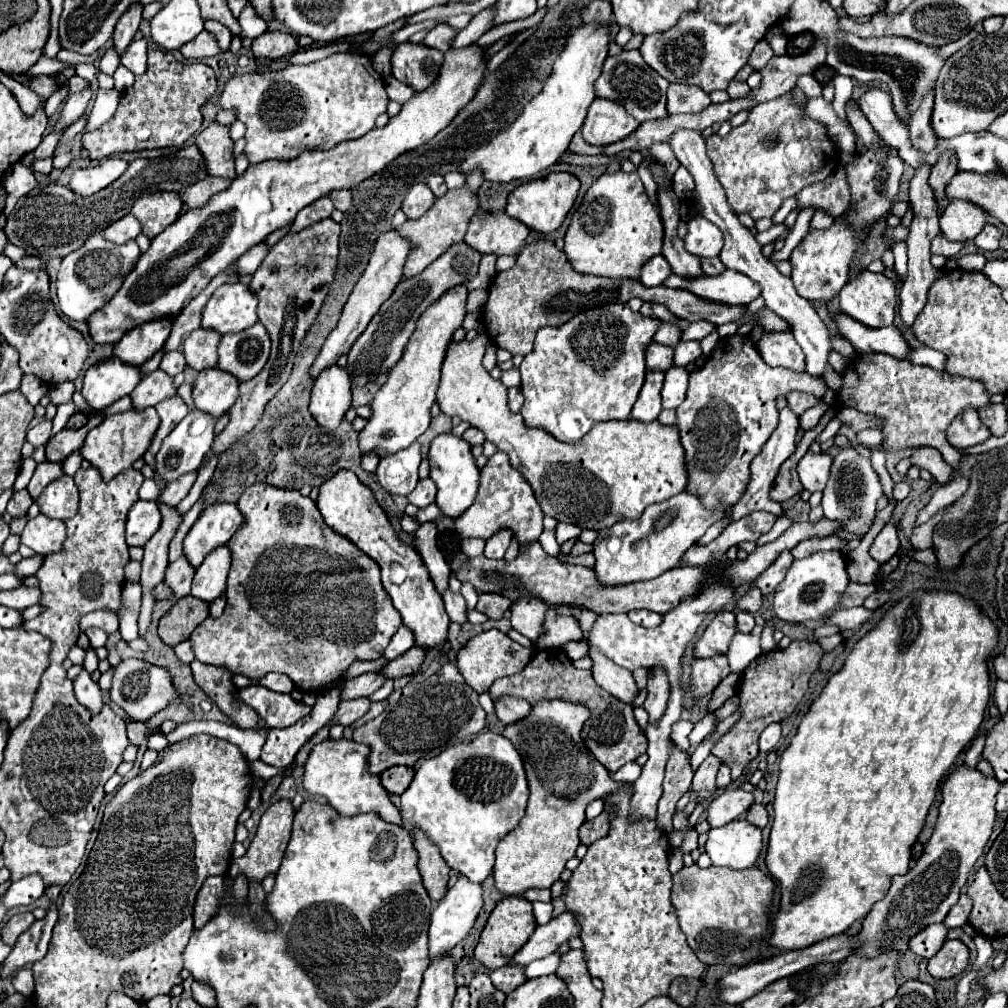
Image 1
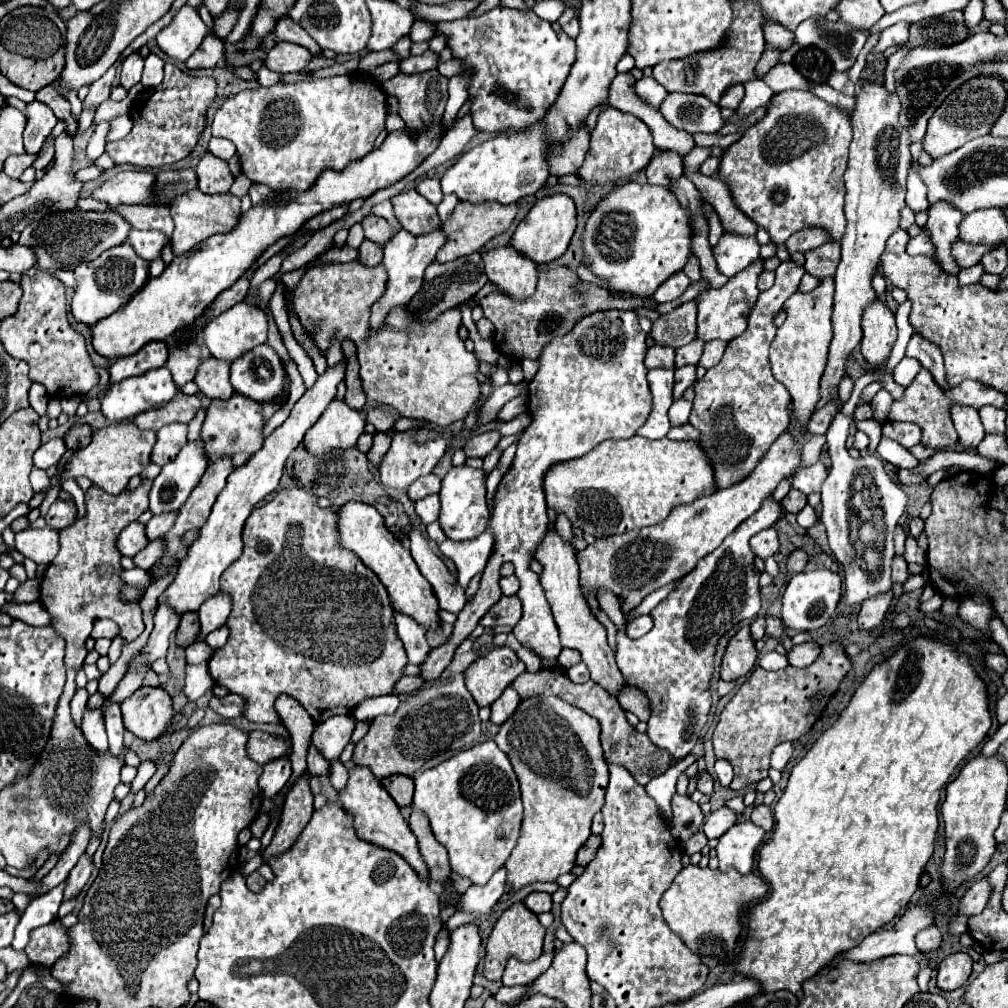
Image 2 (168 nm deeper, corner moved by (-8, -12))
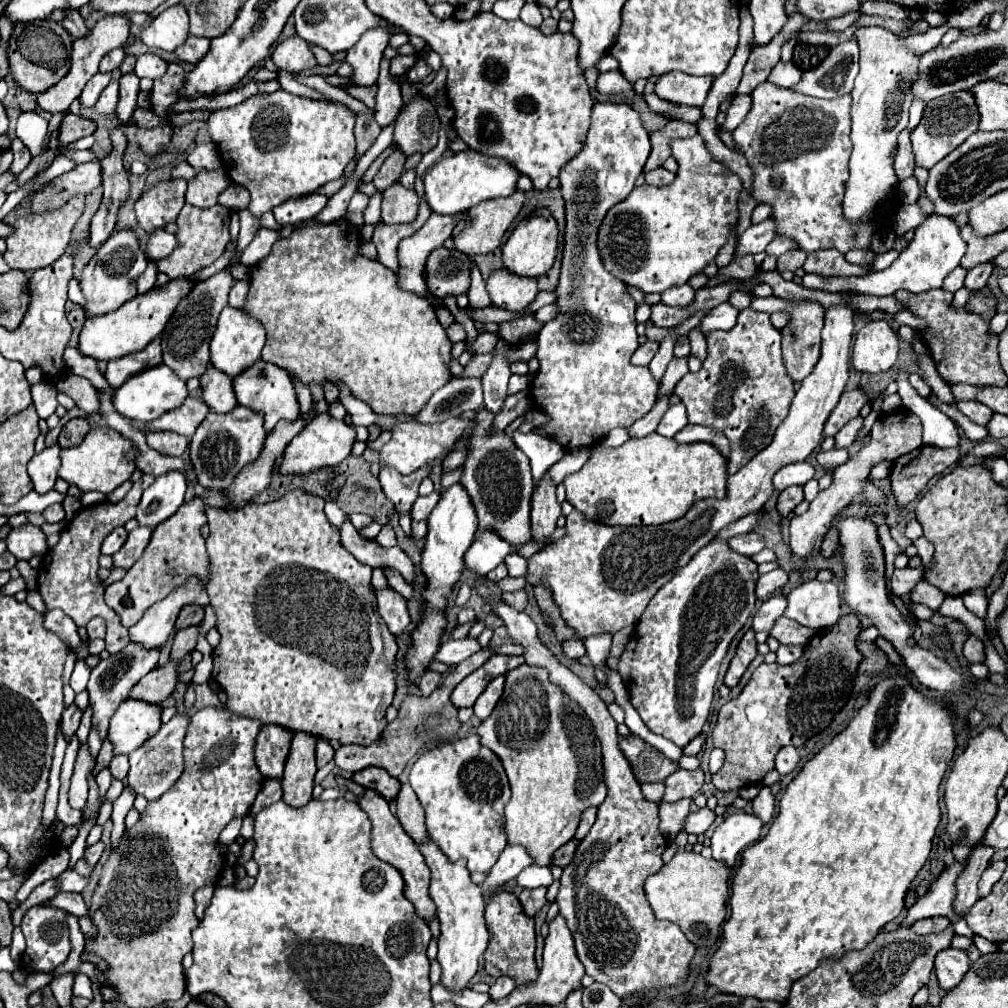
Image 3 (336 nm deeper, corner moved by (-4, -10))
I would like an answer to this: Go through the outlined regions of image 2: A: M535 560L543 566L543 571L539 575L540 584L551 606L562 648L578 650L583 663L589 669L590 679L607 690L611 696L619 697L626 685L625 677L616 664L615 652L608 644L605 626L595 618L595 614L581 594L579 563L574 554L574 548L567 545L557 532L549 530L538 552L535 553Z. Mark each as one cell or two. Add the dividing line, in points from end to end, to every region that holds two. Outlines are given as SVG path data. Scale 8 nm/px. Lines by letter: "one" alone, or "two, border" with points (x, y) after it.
A: one

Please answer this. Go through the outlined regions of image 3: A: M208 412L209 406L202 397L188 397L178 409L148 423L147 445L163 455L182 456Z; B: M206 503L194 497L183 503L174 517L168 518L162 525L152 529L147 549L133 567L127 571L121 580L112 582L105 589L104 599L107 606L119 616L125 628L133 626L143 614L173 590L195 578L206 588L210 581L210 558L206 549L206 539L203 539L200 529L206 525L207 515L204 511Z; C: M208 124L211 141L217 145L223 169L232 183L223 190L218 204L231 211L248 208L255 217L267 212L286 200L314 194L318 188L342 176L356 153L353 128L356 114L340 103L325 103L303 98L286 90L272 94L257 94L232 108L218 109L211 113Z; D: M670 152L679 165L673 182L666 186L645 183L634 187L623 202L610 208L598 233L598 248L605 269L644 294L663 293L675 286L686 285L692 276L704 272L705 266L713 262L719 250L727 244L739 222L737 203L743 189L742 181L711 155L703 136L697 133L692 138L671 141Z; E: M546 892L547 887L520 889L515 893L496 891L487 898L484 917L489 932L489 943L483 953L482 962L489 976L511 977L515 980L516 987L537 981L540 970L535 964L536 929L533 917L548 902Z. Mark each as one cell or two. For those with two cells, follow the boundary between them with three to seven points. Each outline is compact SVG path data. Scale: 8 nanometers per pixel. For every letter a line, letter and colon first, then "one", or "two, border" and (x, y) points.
A: two, border (149, 430), (170, 430), (185, 435), (189, 439)
B: one
C: two, border (232, 182), (240, 183), (250, 193), (248, 207)
D: one
E: two, border (517, 892), (516, 894), (522, 909), (532, 917)

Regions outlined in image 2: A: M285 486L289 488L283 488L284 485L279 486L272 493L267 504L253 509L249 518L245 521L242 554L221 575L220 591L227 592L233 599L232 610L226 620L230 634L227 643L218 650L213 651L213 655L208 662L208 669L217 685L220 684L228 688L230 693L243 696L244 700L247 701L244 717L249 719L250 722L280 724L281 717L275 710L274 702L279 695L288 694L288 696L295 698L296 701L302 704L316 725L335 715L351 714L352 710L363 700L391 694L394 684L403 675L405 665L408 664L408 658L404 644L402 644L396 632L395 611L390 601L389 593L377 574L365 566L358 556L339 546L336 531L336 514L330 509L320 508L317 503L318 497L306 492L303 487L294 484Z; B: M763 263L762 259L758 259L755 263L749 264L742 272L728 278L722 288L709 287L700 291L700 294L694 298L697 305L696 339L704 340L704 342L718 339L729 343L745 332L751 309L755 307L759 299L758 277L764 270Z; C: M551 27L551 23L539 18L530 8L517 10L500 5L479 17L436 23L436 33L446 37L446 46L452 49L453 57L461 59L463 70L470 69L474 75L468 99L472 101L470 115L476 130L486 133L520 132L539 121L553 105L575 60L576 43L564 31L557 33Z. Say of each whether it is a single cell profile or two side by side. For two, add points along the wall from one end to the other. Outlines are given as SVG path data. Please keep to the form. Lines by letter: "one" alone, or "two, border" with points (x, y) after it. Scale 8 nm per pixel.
A: one
B: one
C: one

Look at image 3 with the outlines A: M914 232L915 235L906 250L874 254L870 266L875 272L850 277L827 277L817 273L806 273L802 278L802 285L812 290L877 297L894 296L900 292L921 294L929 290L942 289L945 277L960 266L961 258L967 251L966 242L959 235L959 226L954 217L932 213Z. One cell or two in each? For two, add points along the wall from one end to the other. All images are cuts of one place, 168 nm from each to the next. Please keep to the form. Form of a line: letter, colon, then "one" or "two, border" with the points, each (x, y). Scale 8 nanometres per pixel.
A: two, border (900, 252), (885, 269), (875, 272)

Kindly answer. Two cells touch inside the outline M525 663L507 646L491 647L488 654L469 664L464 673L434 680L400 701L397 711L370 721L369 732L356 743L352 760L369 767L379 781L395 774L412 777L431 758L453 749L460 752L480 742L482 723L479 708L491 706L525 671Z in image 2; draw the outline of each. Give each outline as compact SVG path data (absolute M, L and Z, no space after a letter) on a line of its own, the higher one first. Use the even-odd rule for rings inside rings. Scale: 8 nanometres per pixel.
M507 646L491 647L488 654L477 658L469 664L469 668L464 671L464 682L473 699L478 706L491 706L498 700L509 685L521 676L525 671L525 663L518 657L517 653Z
M464 673L434 680L400 701L397 711L370 721L369 732L356 743L352 760L369 767L379 781L395 774L412 777L431 758L453 749L460 752L480 742L482 723L479 708L464 682Z

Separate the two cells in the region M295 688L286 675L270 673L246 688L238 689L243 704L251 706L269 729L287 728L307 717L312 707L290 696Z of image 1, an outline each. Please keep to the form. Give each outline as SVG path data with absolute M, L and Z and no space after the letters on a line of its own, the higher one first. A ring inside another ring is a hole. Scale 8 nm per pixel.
M279 673L267 674L264 678L258 680L258 683L272 692L280 692L283 694L290 694L295 688L293 681L289 677Z
M259 683L238 689L236 694L243 704L251 706L257 712L259 719L269 729L287 728L307 717L312 710L303 701L294 700L290 694L272 692Z

